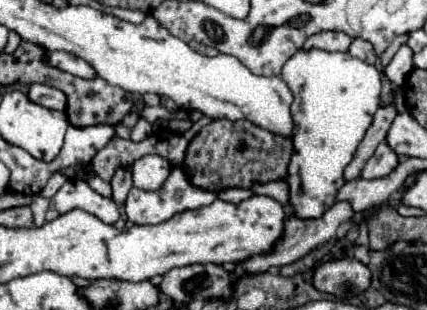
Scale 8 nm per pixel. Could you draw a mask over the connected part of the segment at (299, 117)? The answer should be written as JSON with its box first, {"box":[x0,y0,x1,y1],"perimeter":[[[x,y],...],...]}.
{"box":[279,49,379,219],"perimeter":[[[299,49],[285,63],[279,77],[295,97],[291,105],[295,153],[287,175],[289,203],[297,217],[317,219],[335,203],[335,193],[345,183],[343,169],[349,165],[349,159],[353,159],[357,145],[379,109],[379,71],[349,53]]]}

